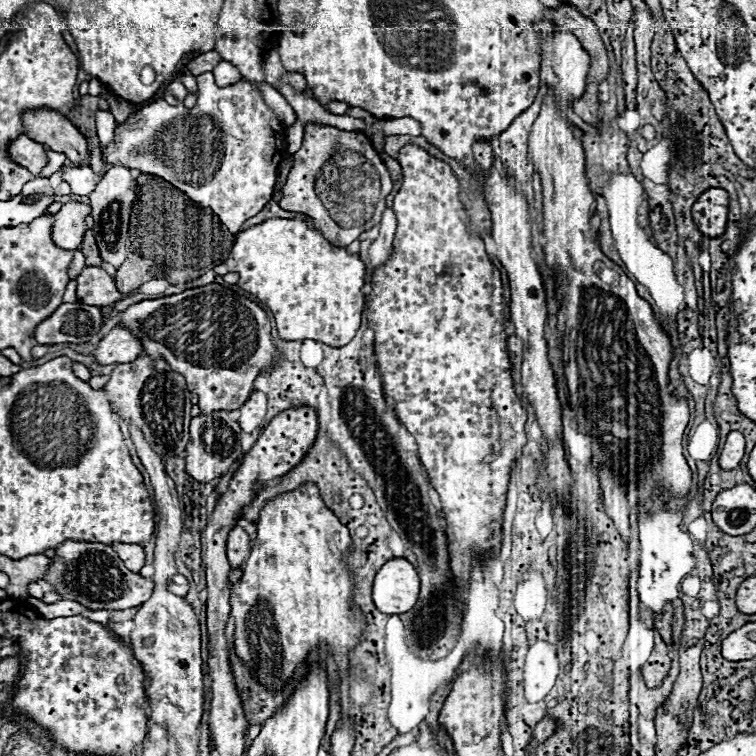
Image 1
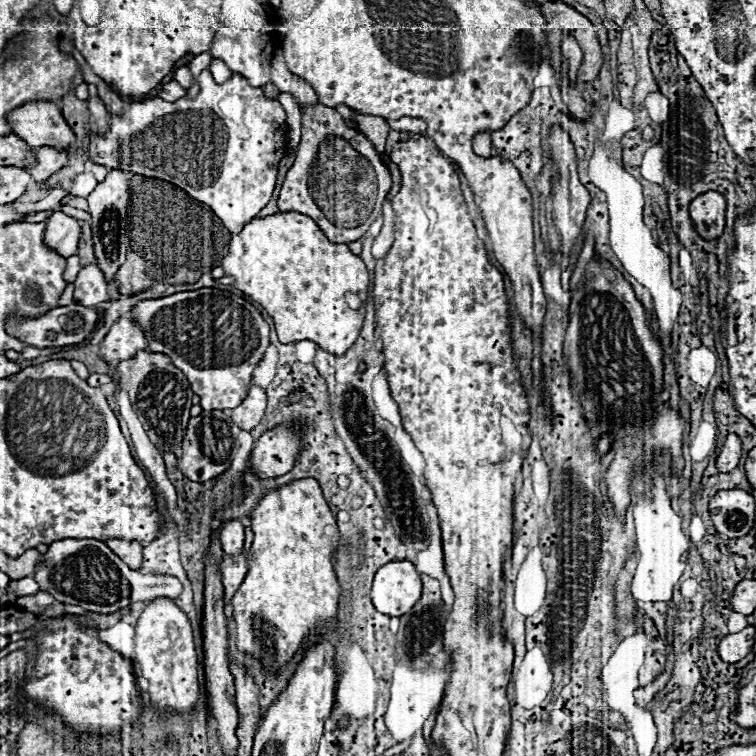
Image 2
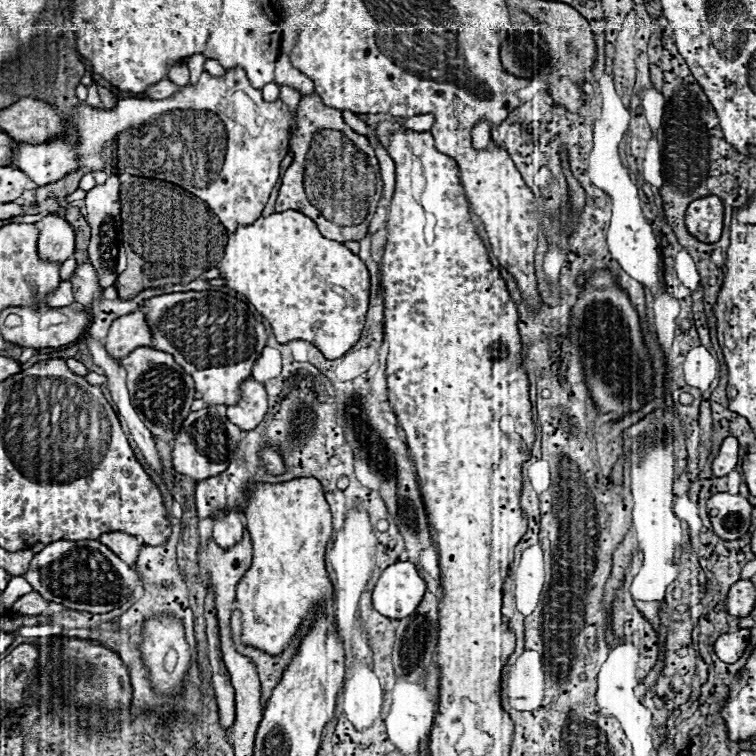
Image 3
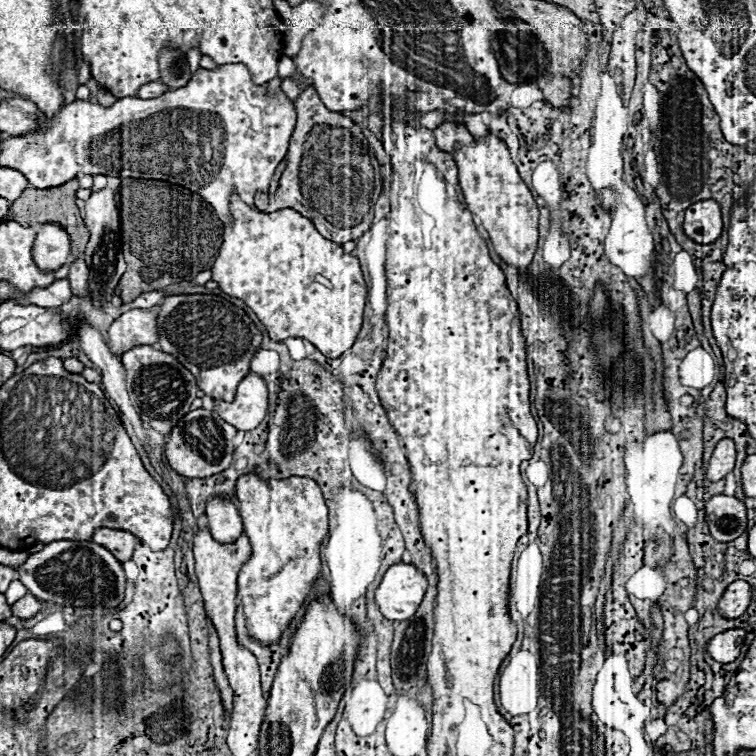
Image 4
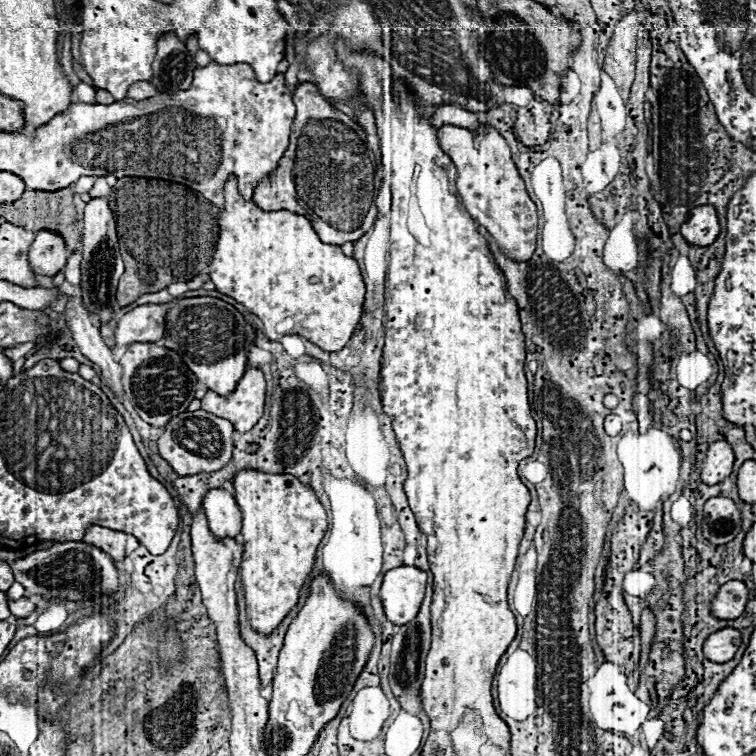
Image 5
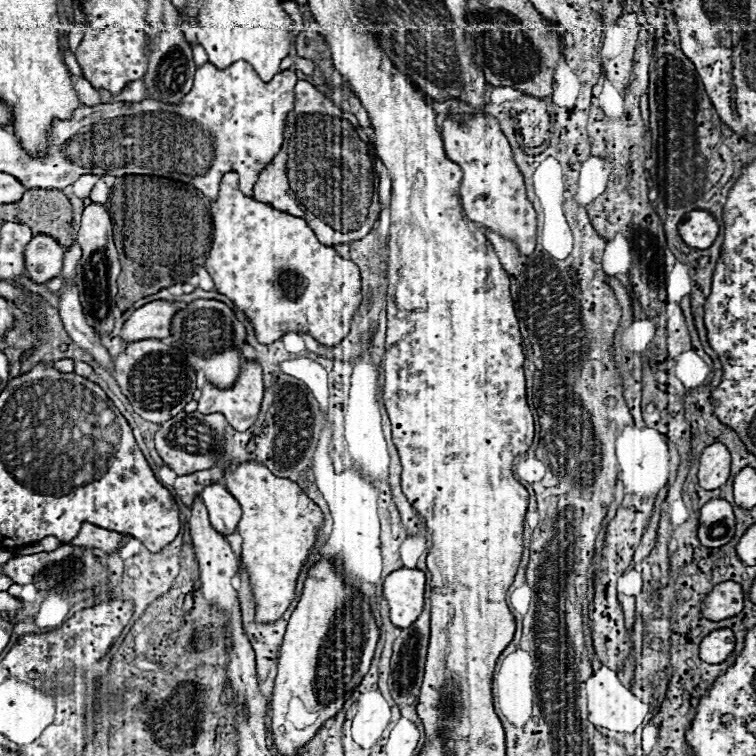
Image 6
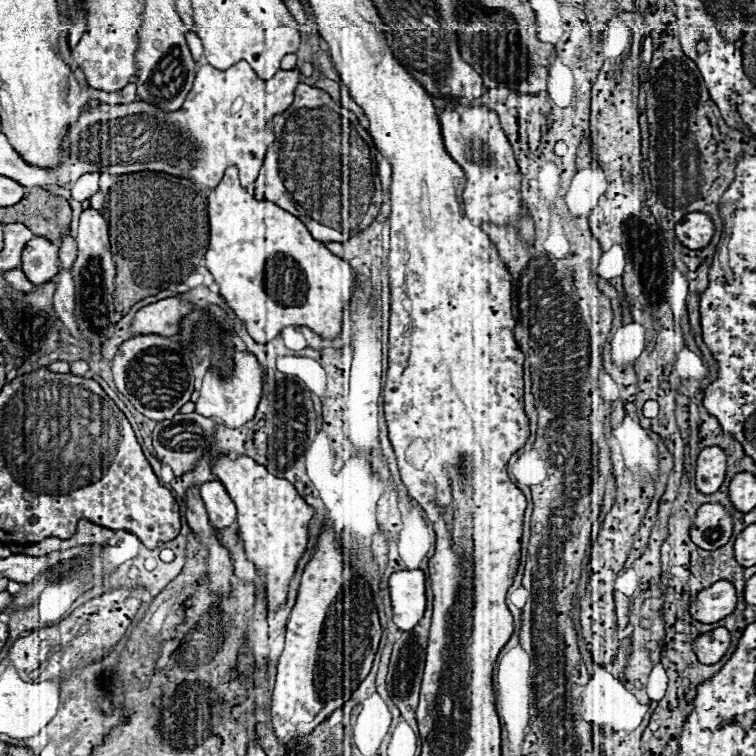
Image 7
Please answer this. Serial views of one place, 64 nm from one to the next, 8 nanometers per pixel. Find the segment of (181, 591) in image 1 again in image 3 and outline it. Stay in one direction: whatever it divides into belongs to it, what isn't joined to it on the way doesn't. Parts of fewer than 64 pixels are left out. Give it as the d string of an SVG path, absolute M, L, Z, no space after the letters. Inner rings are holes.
M58 540L32 560L24 578L44 600L84 612L110 612L126 604L136 590L136 572L98 540Z

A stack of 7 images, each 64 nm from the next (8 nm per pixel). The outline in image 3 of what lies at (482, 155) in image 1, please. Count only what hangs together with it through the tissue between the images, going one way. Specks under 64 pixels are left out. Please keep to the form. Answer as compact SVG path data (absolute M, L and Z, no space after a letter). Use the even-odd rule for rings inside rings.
M476 122L472 128L472 144L476 148L486 148L490 144L490 124L488 122Z

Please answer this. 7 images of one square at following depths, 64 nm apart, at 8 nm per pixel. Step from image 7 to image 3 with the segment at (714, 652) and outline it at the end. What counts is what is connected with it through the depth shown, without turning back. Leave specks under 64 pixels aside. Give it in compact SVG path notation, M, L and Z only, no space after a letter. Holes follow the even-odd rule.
M746 628L736 632L726 632L714 642L714 652L724 664L732 664L742 656L744 648L748 646L748 638L750 638L750 630Z

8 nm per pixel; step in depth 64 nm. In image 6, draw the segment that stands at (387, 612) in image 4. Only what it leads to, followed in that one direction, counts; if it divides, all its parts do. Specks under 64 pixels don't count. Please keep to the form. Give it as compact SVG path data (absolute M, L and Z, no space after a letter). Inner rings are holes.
M400 568L386 576L384 598L390 606L390 620L398 628L412 626L424 608L426 574L418 568Z

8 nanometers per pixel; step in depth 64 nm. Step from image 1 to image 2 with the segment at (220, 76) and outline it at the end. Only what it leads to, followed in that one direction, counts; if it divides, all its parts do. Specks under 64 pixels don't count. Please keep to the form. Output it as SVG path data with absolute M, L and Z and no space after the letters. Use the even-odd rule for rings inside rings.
M212 60L212 64L210 64L208 70L212 72L212 76L214 76L214 80L216 80L218 84L222 84L224 80L228 80L228 76L232 76L230 68L228 68L222 60Z

